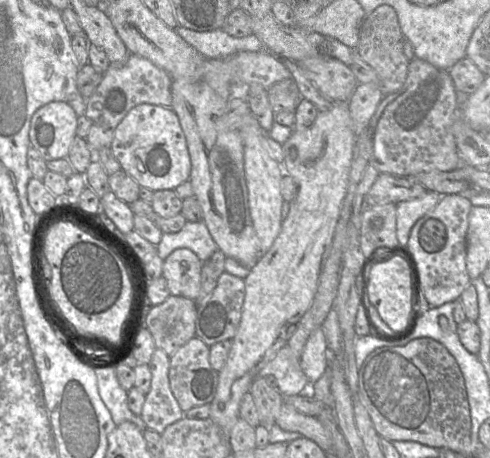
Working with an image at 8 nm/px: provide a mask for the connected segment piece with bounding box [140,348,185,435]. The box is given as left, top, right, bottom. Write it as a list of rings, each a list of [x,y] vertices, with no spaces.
[[[156,348],[149,362],[151,386],[145,396],[140,417],[147,429],[162,434],[165,428],[184,417],[169,384],[168,356],[162,349]]]

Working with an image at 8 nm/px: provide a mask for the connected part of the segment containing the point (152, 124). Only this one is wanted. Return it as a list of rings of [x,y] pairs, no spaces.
[[[142,103],[130,109],[116,127],[110,148],[121,169],[140,187],[154,192],[174,190],[189,180],[191,160],[186,137],[171,107]]]

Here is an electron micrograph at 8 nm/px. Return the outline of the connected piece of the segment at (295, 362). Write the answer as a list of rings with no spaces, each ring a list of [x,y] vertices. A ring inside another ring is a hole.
[[[287,344],[258,373],[258,377],[267,375],[275,376],[278,390],[284,397],[299,395],[312,384],[300,368],[300,359]]]

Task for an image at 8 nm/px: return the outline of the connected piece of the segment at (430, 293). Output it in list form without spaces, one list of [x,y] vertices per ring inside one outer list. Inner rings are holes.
[[[461,194],[444,195],[431,211],[421,217],[412,227],[407,250],[414,259],[420,275],[421,291],[431,307],[439,307],[459,300],[462,292],[471,284],[466,268],[466,236],[472,204]]]

